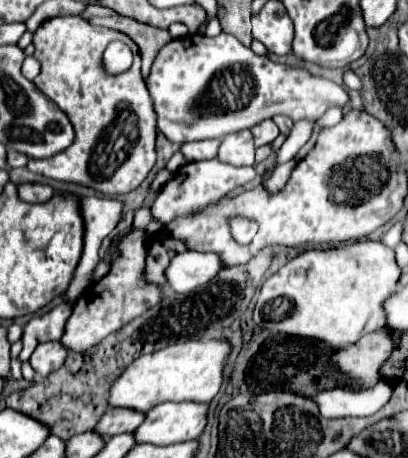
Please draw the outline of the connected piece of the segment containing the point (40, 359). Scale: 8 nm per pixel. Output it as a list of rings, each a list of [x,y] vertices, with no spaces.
[[[49,341],[49,343],[37,345],[29,363],[35,369],[35,373],[47,377],[51,371],[55,371],[63,365],[65,357],[67,357],[67,349],[63,349],[63,345],[59,341]]]

